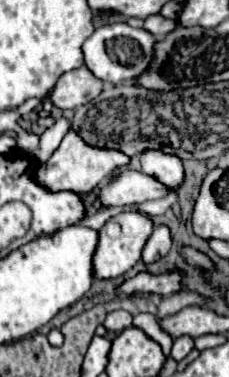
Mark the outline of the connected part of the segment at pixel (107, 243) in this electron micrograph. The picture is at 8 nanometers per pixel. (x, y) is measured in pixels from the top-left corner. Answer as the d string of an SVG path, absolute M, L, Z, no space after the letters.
M124 210L120 214L112 216L98 232L100 240L98 240L94 260L92 260L96 278L116 278L116 276L122 276L124 272L128 272L142 258L142 250L150 238L150 234L152 234L152 220L138 210Z

